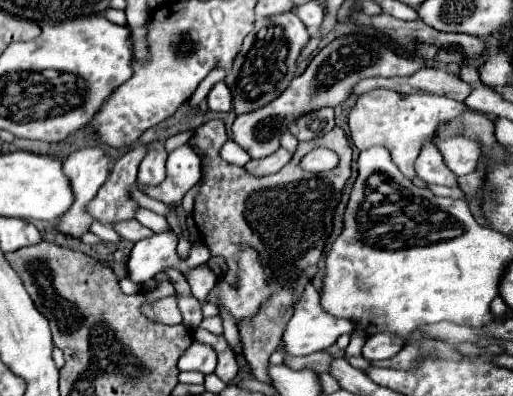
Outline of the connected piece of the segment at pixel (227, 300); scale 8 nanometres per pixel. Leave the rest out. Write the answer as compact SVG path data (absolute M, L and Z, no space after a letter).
M241 247L239 287L231 287L229 283L221 281L211 291L209 303L221 301L221 305L235 317L235 321L241 321L243 317L255 315L257 307L261 307L261 303L265 303L265 299L269 297L267 281L269 275L259 263L257 251L253 251L251 247Z

